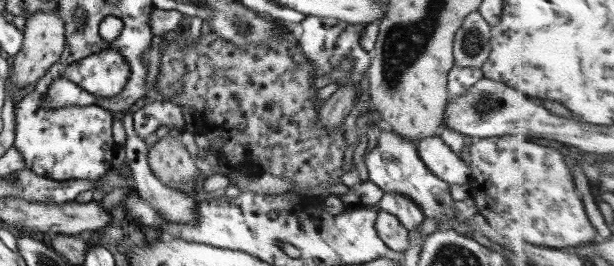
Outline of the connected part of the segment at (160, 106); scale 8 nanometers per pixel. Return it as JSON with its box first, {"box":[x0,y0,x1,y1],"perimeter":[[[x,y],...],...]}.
{"box":[132,98,183,139],"perimeter":[[[150,98],[138,104],[132,110],[133,128],[138,138],[144,139],[146,135],[156,130],[158,126],[168,126],[182,130],[183,120],[180,107],[159,99]]]}

